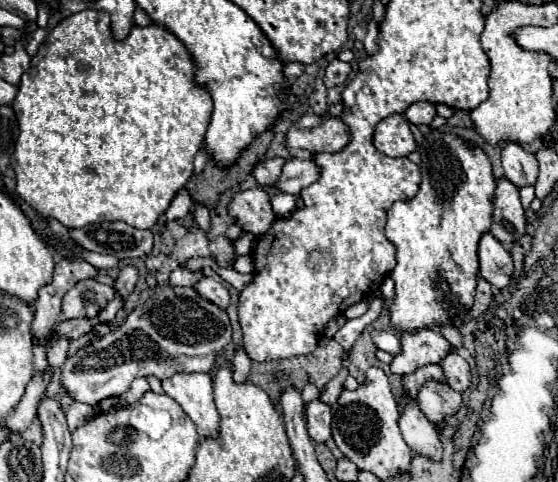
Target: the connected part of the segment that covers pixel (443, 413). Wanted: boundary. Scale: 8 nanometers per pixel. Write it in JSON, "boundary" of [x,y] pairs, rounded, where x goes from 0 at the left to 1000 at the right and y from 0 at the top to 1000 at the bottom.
{"boundary":[[[772,788],[754,805],[754,813],[747,822],[747,838],[751,838],[754,855],[765,863],[765,871],[772,871],[783,884],[783,892],[790,892],[794,871],[812,863],[826,846],[830,830],[826,830],[823,813],[808,809],[797,797]]]}

